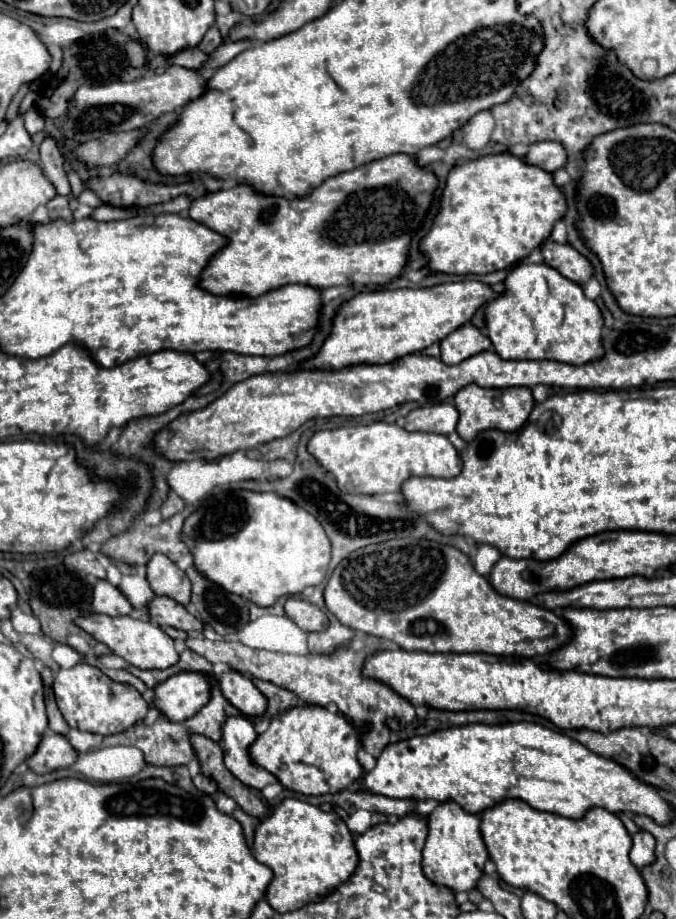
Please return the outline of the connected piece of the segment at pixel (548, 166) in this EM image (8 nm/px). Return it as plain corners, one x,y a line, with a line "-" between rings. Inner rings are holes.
540,141
530,145
528,153
524,155
524,161
528,165
536,165
544,171
556,171
560,167
564,167
564,147
560,147
560,143
552,143
552,141

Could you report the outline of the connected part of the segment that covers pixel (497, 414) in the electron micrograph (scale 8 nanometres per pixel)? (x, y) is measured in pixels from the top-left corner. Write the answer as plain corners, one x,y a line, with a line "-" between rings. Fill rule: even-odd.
466,385
464,389
460,389
454,397
454,405
460,413
456,431
464,441
472,441
480,431
486,429
500,429
500,431
518,431
532,407
534,407
534,397
532,391
528,387
506,387
506,389
484,389
480,385

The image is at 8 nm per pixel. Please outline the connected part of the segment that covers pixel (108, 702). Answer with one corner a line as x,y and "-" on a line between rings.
78,663
70,669
60,669
54,677
54,693
66,723
78,731
90,731
98,735
122,733
142,721
148,713
148,703
132,685
112,681
100,669
88,663

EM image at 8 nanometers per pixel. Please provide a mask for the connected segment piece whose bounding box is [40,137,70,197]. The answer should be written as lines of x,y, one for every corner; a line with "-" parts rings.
52,137
44,139
44,143
40,145
40,157
44,163
44,173
50,179
50,183
56,187
58,195
64,195
64,197
70,195
70,183
64,173
64,159

